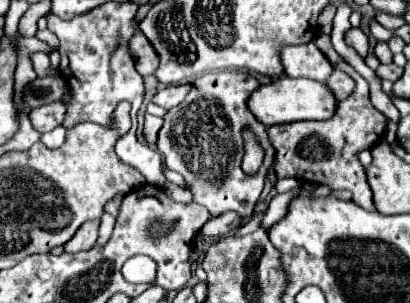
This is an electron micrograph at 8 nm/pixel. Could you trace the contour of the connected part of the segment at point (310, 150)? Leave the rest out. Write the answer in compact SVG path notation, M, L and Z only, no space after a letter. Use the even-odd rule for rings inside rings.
M319 33L313 41L327 57L331 57L331 63L335 67L341 67L341 71L345 71L347 75L351 75L355 79L357 87L351 97L347 97L345 101L339 103L335 117L331 117L327 121L295 121L295 123L269 127L269 137L277 151L273 169L275 169L277 177L295 177L301 183L329 185L329 187L333 187L333 191L349 189L353 193L353 201L359 207L363 207L367 211L375 211L371 187L367 181L365 167L359 161L359 153L363 149L369 149L379 143L381 129L383 129L383 133L387 129L387 117L373 107L373 103L369 99L369 83L333 49L331 37L325 33ZM297 149L299 149L299 163L297 163Z

